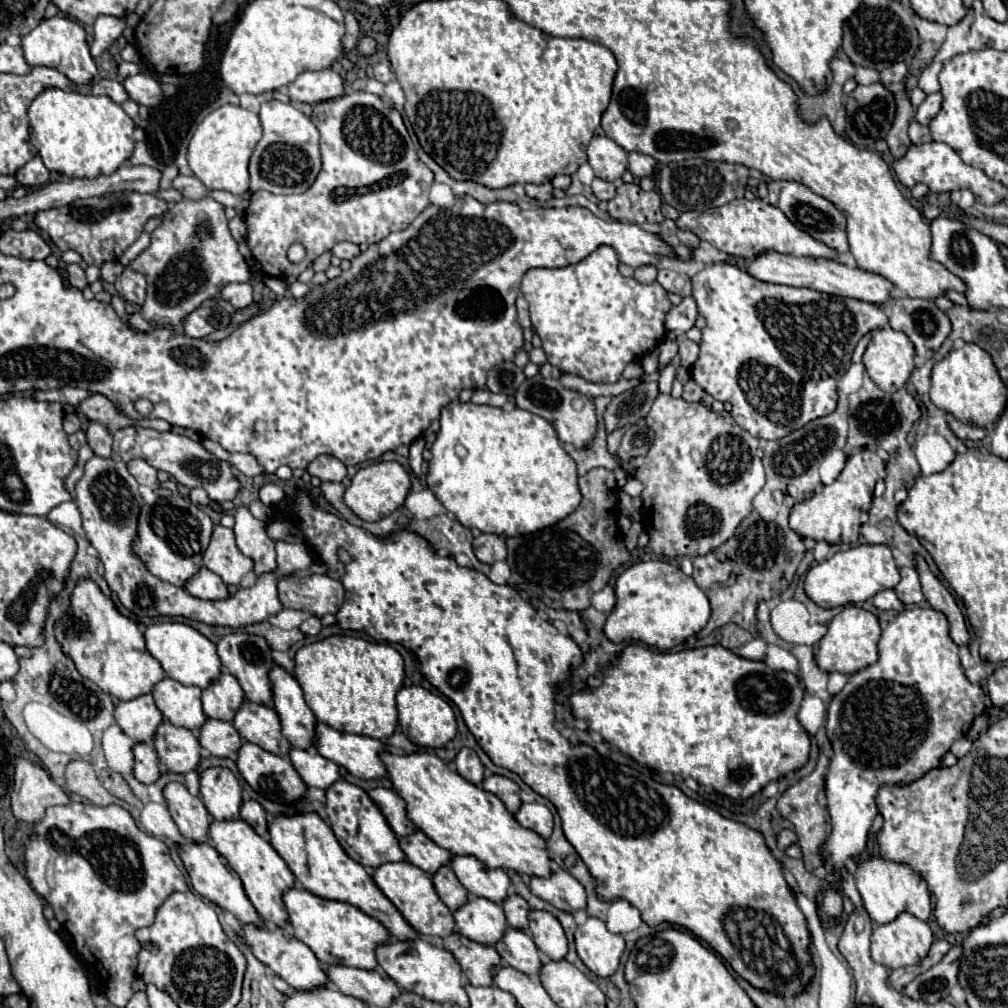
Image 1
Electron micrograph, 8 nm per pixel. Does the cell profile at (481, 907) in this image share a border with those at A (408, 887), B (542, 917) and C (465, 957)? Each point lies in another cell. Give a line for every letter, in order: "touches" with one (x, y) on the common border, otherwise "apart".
A: touches (454, 921)
B: apart
C: touches (474, 941)

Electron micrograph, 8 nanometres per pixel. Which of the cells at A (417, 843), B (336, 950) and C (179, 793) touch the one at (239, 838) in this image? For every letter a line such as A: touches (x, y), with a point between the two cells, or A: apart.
A: apart
B: touches (285, 905)
C: touches (208, 831)

